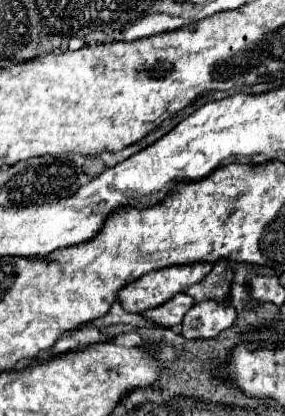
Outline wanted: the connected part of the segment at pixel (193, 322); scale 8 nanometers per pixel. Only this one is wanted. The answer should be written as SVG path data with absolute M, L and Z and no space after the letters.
M204 301L196 303L182 321L182 335L186 339L212 339L220 331L232 327L238 319L236 307L226 301Z

